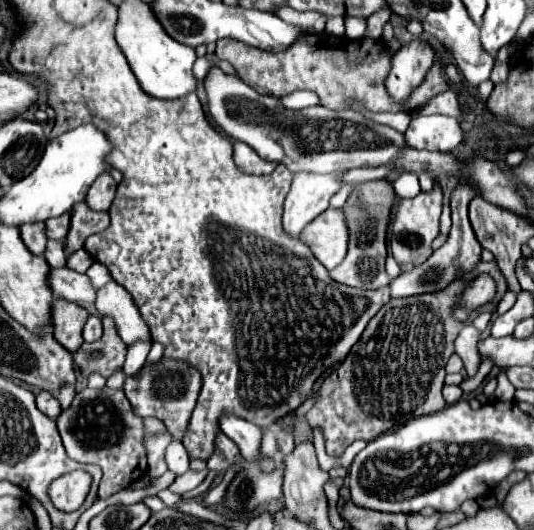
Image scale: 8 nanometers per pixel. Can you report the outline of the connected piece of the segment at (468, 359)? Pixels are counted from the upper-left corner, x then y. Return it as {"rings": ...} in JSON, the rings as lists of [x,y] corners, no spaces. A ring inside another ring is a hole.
{"rings":[[[474,324],[464,326],[456,338],[456,354],[462,358],[468,376],[474,376],[480,364],[478,342],[480,342],[480,332],[474,328]]]}

